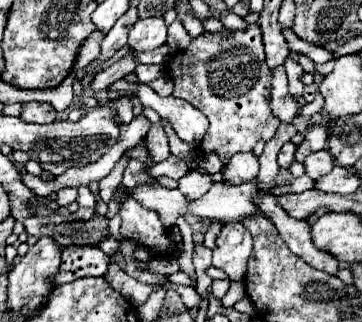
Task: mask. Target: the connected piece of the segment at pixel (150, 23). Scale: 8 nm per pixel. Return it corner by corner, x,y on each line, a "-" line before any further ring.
164,16
142,18
132,26
128,46
138,52
140,50
154,50
166,42
166,32
168,32
168,28
164,24

